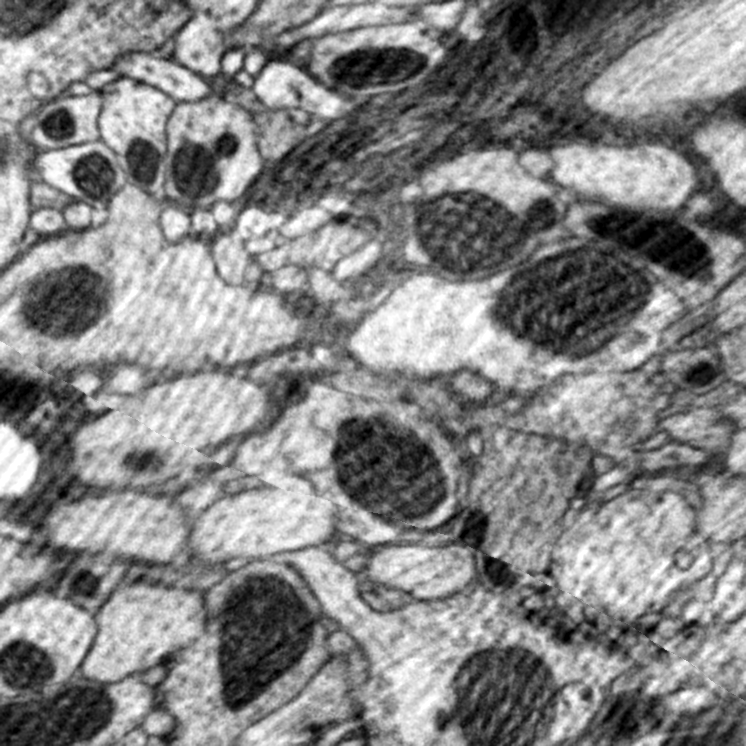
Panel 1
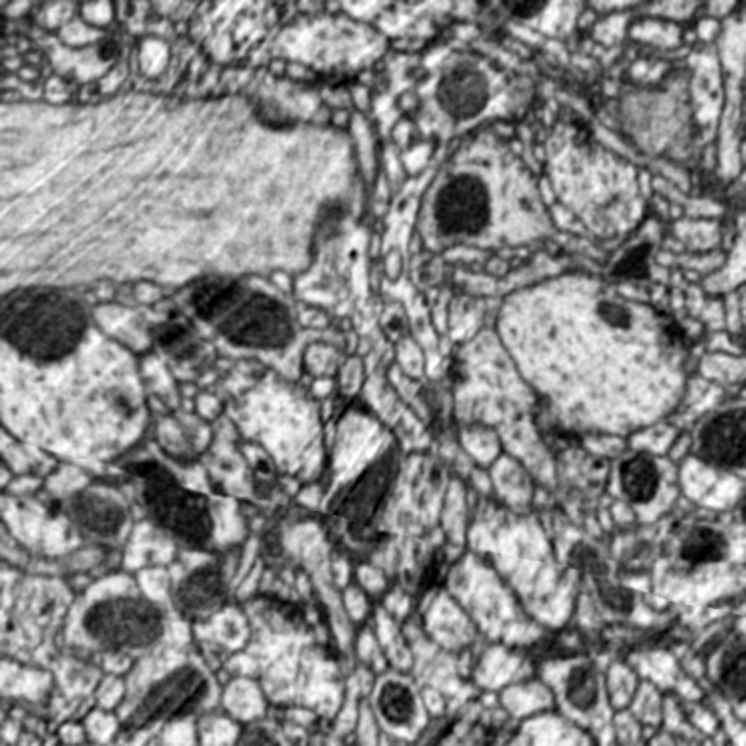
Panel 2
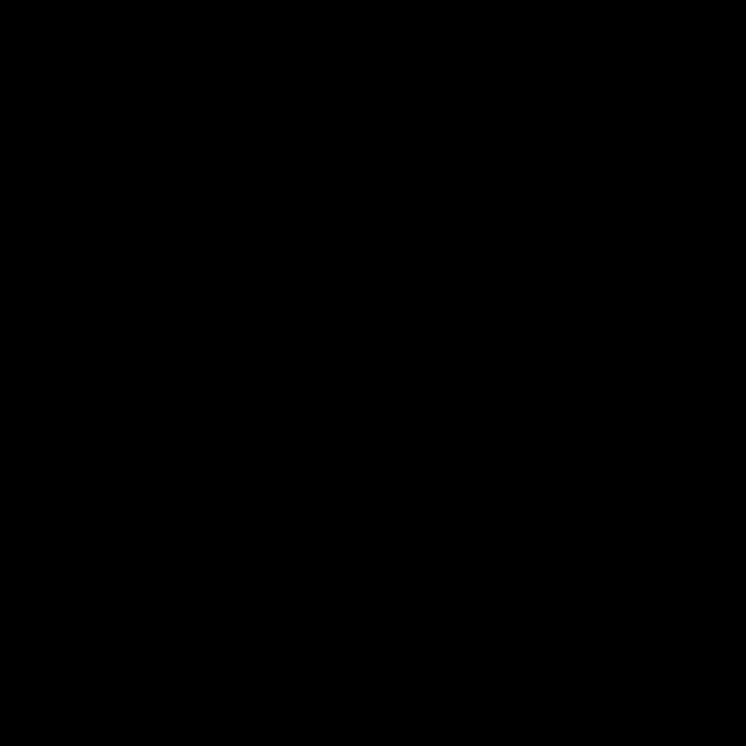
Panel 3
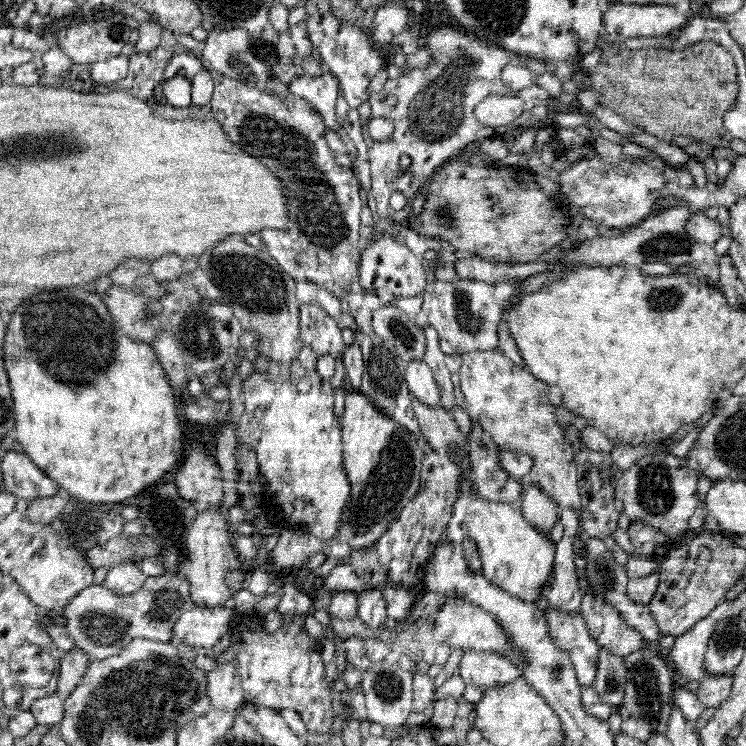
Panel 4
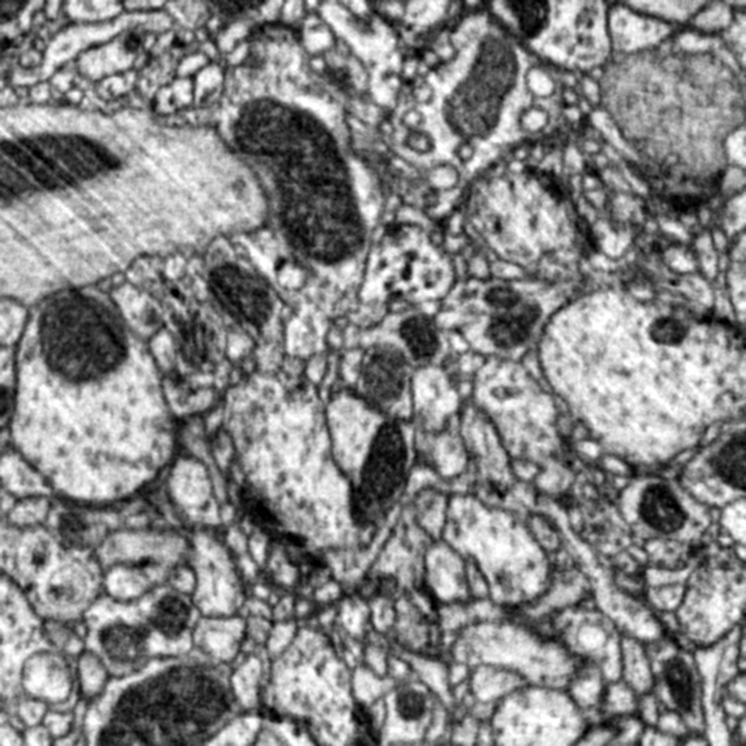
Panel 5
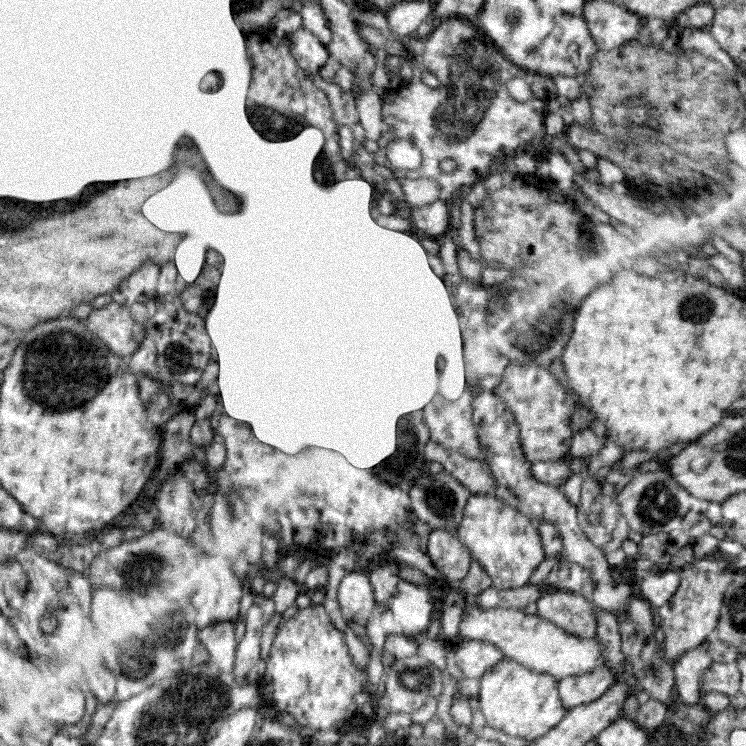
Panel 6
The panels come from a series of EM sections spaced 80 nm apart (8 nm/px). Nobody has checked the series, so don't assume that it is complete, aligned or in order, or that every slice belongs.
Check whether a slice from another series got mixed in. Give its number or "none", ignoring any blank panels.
1

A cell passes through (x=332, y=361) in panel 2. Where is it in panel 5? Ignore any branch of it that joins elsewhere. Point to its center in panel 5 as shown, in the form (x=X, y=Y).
(x=280, y=115)

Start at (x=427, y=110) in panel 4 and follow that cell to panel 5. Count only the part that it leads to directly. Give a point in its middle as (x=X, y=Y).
(x=479, y=99)

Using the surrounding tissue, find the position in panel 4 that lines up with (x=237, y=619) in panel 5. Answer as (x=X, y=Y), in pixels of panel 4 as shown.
(x=227, y=615)

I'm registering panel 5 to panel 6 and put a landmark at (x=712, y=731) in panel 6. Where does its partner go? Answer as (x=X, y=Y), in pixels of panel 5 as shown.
(x=734, y=737)

